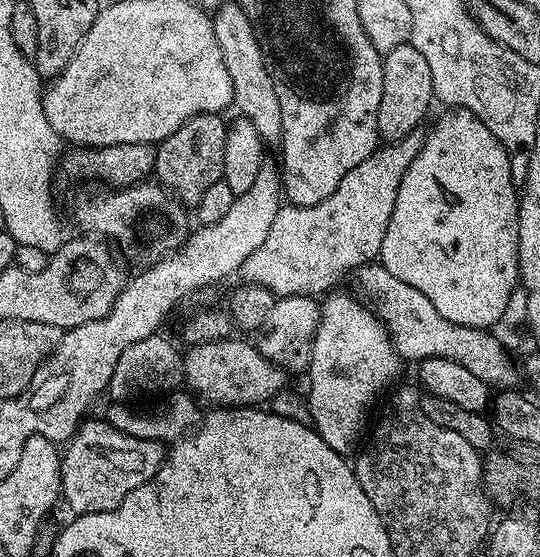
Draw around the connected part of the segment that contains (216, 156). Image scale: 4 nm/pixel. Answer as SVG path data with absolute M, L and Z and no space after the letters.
M202 113L158 142L154 176L158 184L174 194L184 206L197 206L209 187L223 181L223 152L228 127L223 119L218 113Z

